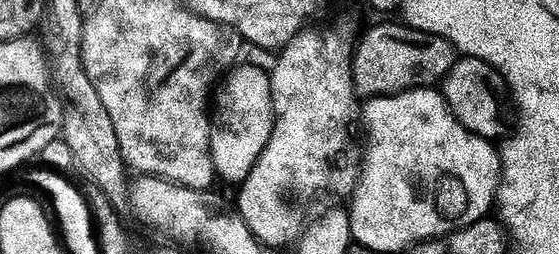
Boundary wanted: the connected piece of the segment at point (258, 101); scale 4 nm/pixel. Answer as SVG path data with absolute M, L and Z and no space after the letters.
M235 67L225 77L217 93L216 111L212 116L212 162L215 173L233 186L241 186L248 174L252 174L260 154L264 154L274 133L275 119L276 93L271 73L262 68Z

